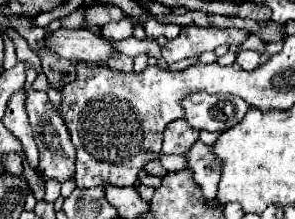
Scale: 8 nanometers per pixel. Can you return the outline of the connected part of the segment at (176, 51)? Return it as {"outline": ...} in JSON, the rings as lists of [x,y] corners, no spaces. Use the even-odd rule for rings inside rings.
{"outline":[[[184,27],[178,39],[172,39],[162,57],[166,63],[196,57],[204,51],[214,51],[218,45],[240,45],[248,37],[242,29],[218,29],[218,27]]]}

